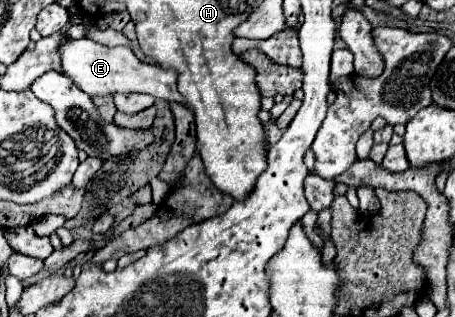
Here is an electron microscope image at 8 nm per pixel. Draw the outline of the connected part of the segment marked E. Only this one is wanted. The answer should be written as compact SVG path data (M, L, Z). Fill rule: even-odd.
M69 38L61 42L57 52L61 58L63 74L69 76L75 82L75 86L79 86L91 98L107 96L115 92L145 92L145 94L151 94L153 98L185 104L181 94L177 92L177 72L141 62L129 46L109 48L89 38L81 38L81 40Z

